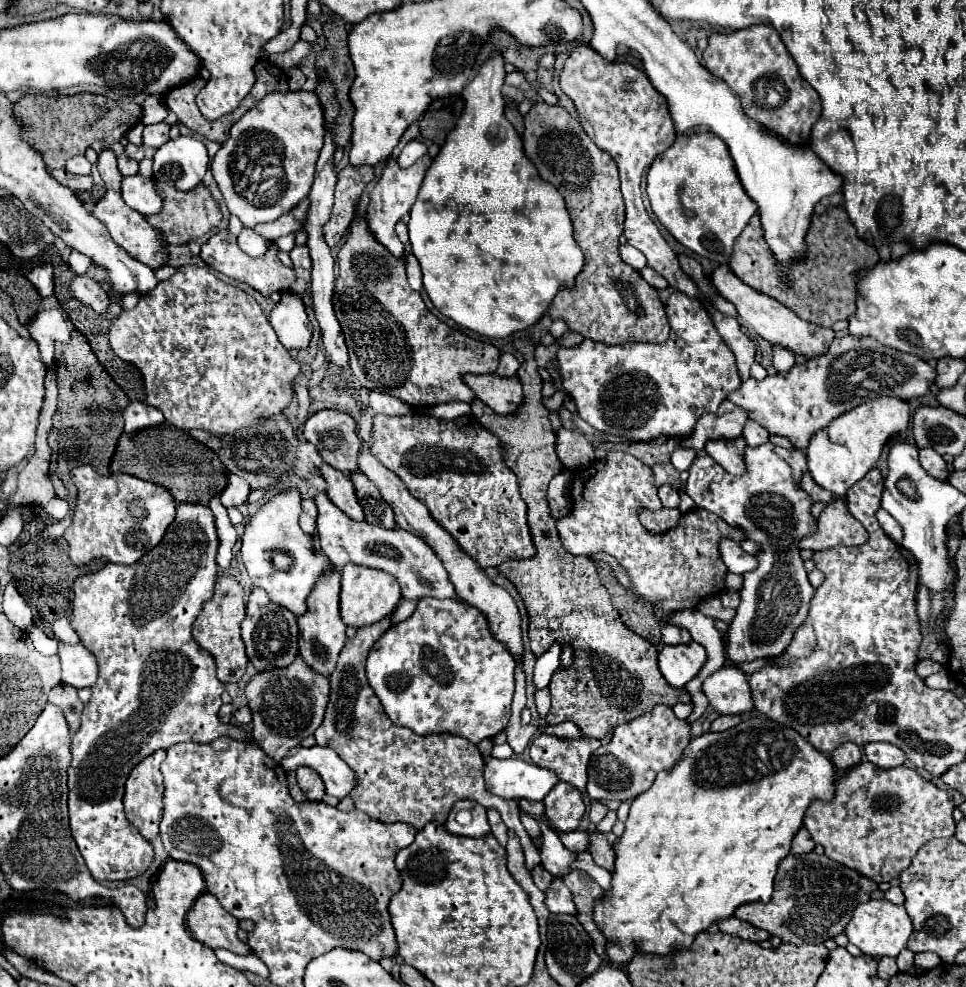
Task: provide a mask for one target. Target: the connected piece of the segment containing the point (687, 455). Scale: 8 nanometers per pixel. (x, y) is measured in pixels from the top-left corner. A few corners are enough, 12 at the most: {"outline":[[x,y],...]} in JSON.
{"outline":[[686,447],[672,453],[672,465],[686,471],[696,453]]}

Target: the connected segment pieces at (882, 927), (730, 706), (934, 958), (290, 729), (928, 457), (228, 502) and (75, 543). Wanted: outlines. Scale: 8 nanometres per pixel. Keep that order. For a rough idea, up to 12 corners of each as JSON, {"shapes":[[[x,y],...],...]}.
{"shapes":[[[902,905],[854,909],[846,937],[870,957],[896,957],[912,933]],[[724,667],[704,681],[720,715],[754,709],[746,675]],[[916,953],[914,965],[932,969],[940,963],[936,953]],[[300,655],[246,685],[252,737],[280,763],[320,727],[330,677]],[[920,449],[920,465],[934,479],[950,475],[936,451]],[[226,473],[226,491],[220,501],[224,507],[244,505],[250,485],[238,475]],[[72,471],[64,539],[74,565],[132,565],[176,517],[170,491],[134,475]]]}

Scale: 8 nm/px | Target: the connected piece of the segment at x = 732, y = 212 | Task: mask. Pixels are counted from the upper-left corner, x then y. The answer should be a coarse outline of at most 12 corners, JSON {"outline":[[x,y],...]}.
{"outline":[[714,133],[648,169],[658,221],[728,263],[756,213]]}

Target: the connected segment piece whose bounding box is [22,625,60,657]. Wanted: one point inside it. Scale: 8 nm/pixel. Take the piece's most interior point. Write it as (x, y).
(44, 644)

